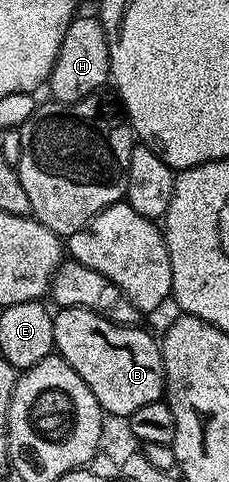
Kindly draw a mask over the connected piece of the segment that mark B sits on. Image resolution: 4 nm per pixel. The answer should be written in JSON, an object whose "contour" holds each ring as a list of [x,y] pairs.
{"contour":[[[81,307],[59,308],[53,314],[52,324],[56,342],[55,350],[60,358],[70,364],[74,373],[78,373],[78,377],[82,377],[82,381],[86,381],[90,393],[94,393],[94,397],[98,401],[101,412],[130,416],[138,409],[142,409],[142,405],[161,402],[162,396],[165,394],[164,362],[160,356],[160,344],[157,336],[154,337],[150,332],[143,331],[143,326],[123,327],[108,319],[103,319],[90,309]]]}

